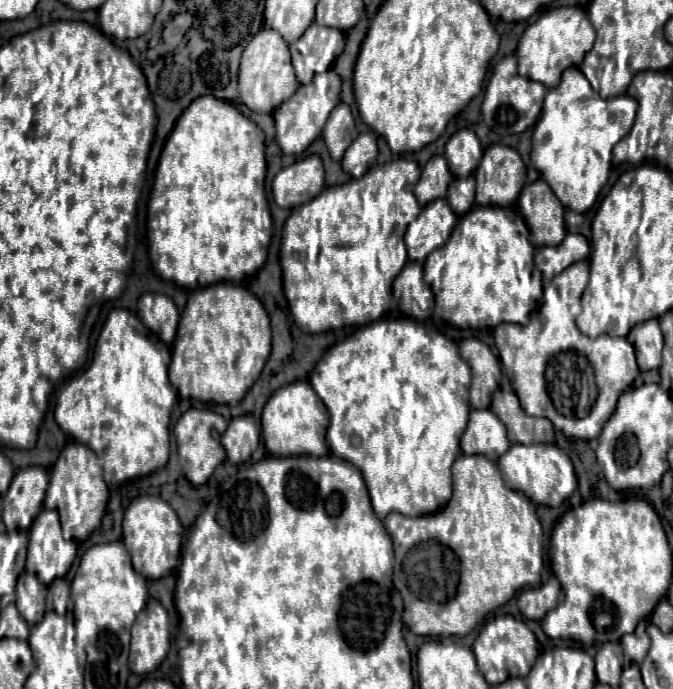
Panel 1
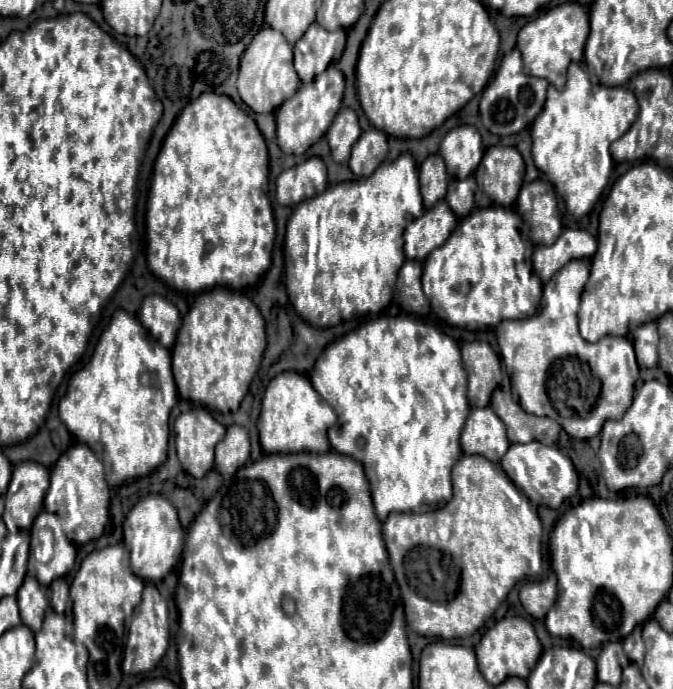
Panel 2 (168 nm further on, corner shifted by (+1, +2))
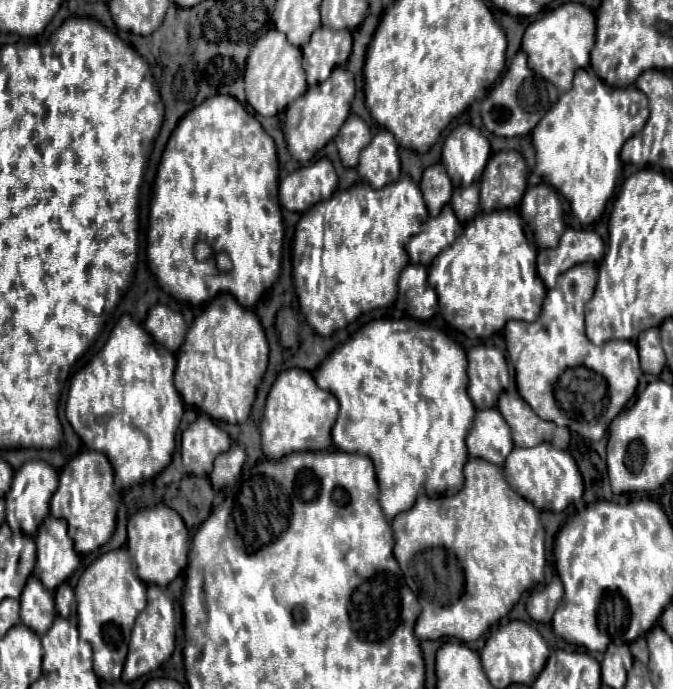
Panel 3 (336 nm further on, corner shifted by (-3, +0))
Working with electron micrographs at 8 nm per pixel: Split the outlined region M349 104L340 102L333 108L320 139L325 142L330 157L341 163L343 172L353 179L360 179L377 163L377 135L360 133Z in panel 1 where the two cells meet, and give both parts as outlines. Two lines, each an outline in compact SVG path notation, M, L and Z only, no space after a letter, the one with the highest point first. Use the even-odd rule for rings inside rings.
M340 102L333 108L320 139L325 142L330 157L341 163L344 152L359 135L349 104Z
M373 132L360 133L341 158L343 172L353 179L360 179L377 163L377 135Z

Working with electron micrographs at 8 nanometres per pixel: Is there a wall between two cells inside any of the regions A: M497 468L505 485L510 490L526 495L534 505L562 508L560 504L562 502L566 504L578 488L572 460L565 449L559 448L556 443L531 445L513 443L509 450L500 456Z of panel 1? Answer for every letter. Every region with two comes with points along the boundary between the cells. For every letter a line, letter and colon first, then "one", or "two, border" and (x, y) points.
A: one

